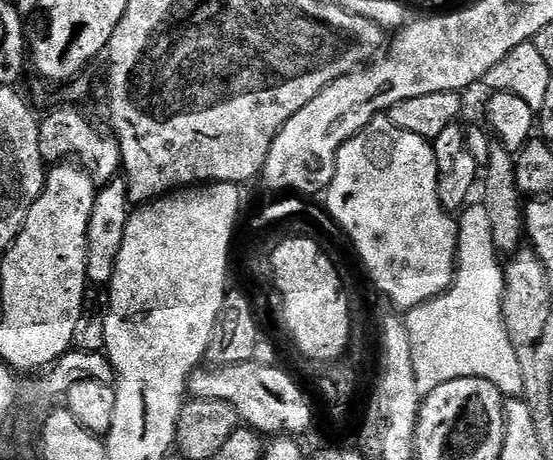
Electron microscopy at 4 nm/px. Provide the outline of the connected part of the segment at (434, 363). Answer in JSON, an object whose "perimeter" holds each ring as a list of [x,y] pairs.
{"perimeter":[[[473,202],[460,213],[457,220],[457,271],[453,273],[453,282],[435,296],[419,306],[408,309],[403,319],[407,338],[411,338],[411,362],[415,366],[415,386],[419,386],[422,397],[431,394],[443,382],[455,382],[455,378],[483,378],[491,382],[506,398],[521,398],[523,374],[519,359],[512,349],[508,332],[504,328],[502,296],[505,286],[505,270],[495,242],[491,238],[489,221],[484,203]]]}

